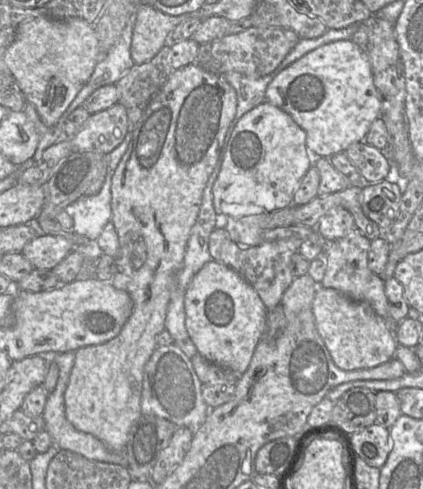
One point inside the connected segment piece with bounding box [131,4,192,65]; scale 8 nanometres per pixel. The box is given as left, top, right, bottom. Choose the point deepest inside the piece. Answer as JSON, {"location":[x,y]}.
{"location":[153,28]}

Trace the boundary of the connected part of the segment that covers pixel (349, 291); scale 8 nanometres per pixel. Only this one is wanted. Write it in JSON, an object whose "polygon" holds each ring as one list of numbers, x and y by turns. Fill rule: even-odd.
{"polygon":[[357,228,346,236,326,244,326,271,319,286,332,288,357,301,368,303,375,312,391,326,389,302,385,294,383,279,373,273,368,266,371,241]]}

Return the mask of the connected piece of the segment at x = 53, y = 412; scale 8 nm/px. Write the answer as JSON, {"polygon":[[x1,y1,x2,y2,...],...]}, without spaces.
{"polygon":[[74,352,59,353,54,356,46,356,50,362,57,364,59,377,55,390,48,395,44,412,45,430,51,435,53,443,61,450,68,450,84,456,87,459,122,465,127,468,127,456,123,452,111,451,101,440,95,436,78,431,66,418,64,393,68,386,71,370,75,362]]}

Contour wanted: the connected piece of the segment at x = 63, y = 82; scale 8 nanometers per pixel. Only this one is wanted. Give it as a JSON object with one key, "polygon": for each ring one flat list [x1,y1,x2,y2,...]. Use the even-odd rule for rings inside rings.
{"polygon":[[37,17,22,22,4,55,4,62,17,81,27,103,35,106,42,122,54,127,100,61,94,24,80,18]]}

